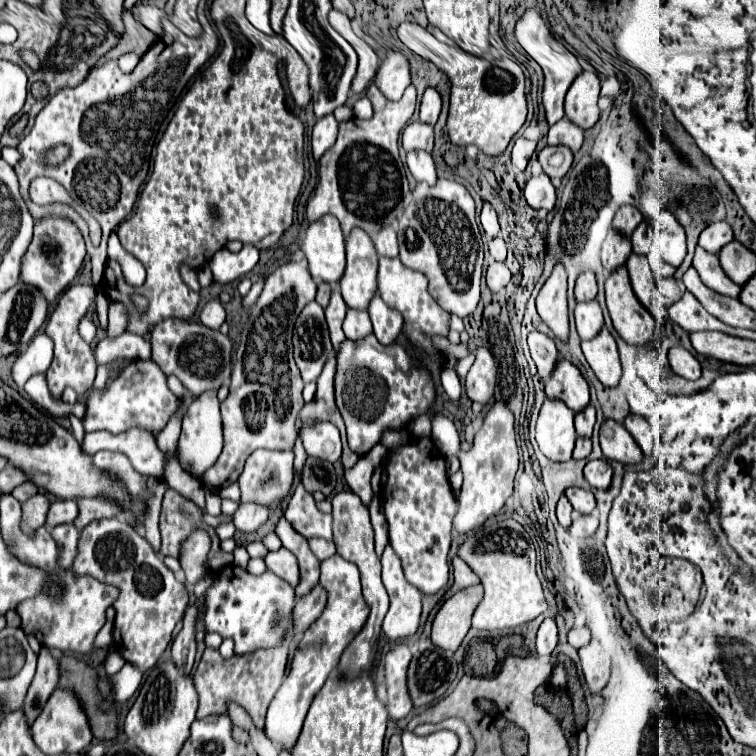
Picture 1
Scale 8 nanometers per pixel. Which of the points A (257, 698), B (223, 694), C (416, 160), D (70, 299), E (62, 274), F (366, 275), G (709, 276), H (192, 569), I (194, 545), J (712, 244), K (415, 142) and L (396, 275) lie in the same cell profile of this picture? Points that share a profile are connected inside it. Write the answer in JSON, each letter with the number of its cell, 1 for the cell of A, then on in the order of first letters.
{"A":1,"B":1,"C":2,"D":3,"E":4,"F":5,"G":6,"H":7,"I":7,"J":8,"K":9,"L":10}

